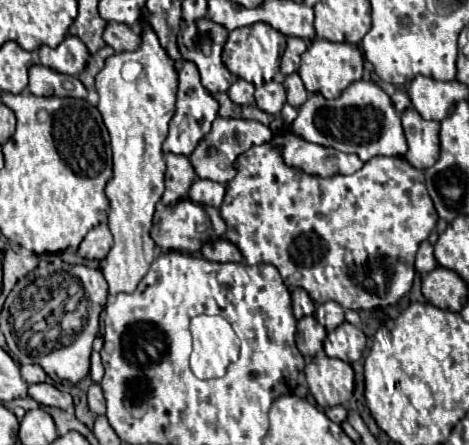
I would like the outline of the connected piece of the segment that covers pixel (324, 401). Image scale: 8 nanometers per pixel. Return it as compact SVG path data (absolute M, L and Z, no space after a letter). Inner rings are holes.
M324 353L316 355L306 365L306 381L312 397L322 409L350 401L355 387L355 375L350 363L332 359Z

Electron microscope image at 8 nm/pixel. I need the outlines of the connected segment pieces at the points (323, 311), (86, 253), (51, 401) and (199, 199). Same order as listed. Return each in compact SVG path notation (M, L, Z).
M328 301L317 307L316 319L326 331L334 331L334 327L338 327L344 321L344 309L338 303Z
M100 223L98 227L90 229L88 235L80 243L80 257L84 259L104 259L112 247L112 235L106 223Z
M38 383L38 385L30 385L28 387L28 395L32 399L36 399L38 403L42 405L48 405L48 407L58 407L62 411L68 411L74 407L74 399L70 393L64 393L64 391L58 391L54 385L48 385L48 383Z
M196 179L190 187L188 197L200 205L212 205L212 207L220 207L222 199L224 199L226 187L222 183L216 181L208 181L208 179Z

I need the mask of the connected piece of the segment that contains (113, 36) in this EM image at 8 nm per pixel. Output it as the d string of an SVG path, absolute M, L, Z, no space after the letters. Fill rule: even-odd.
M108 23L104 29L104 41L116 51L116 53L124 53L124 51L136 51L138 43L140 43L140 33L134 31L128 25L122 23Z

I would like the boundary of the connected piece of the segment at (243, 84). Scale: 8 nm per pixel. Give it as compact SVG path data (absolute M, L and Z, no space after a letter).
M244 79L234 81L228 89L228 95L236 105L254 105L254 85Z

